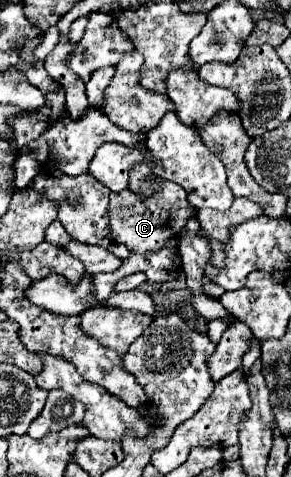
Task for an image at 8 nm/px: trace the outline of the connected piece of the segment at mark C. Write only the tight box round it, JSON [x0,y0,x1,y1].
[108,179,196,253]

